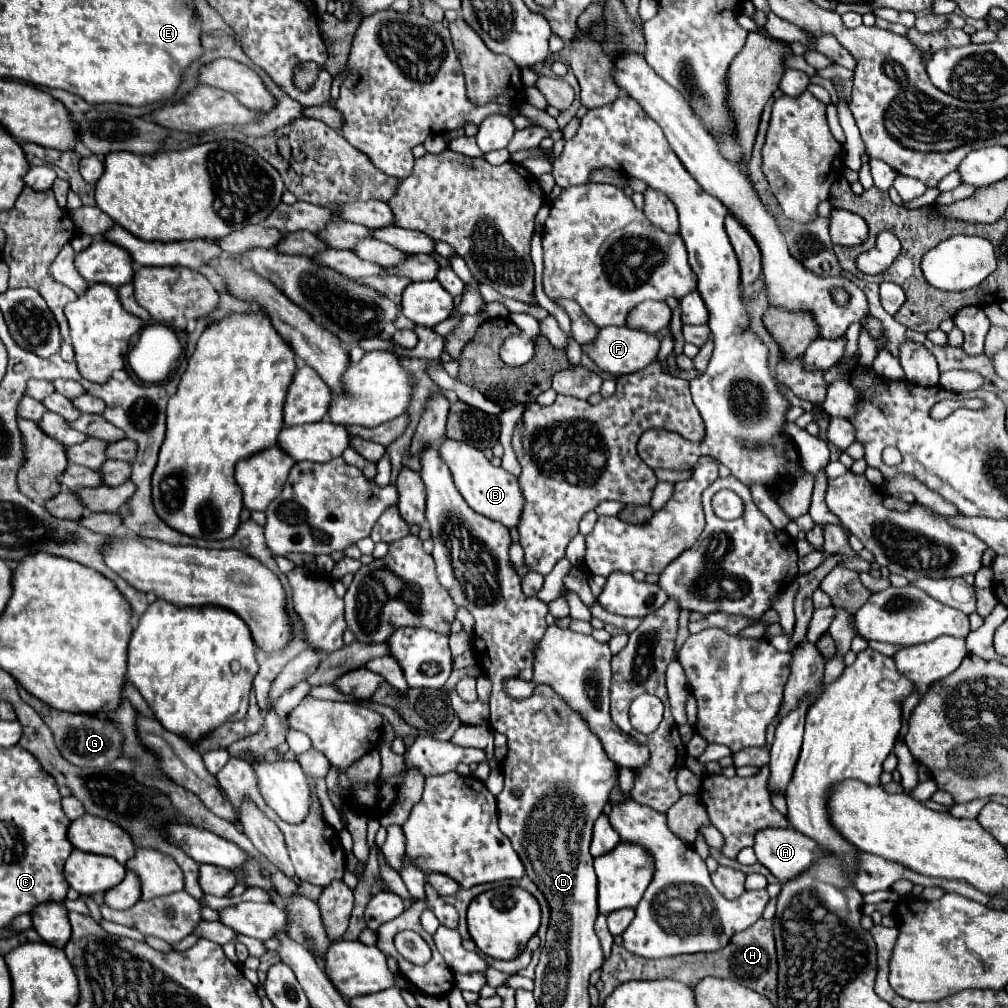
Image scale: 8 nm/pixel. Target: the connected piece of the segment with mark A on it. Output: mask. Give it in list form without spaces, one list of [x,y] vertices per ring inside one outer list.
[[[767,828],[755,834],[755,854],[759,858],[759,862],[783,884],[789,882],[793,878],[797,878],[797,874],[807,872],[815,860],[819,860],[821,856],[827,856],[827,852],[809,836],[797,832],[795,828]]]

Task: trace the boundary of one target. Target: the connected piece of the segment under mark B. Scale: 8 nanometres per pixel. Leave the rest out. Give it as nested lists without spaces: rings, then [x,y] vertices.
[[[445,438],[445,442],[439,446],[439,452],[441,452],[441,458],[447,462],[447,466],[449,466],[451,474],[453,474],[455,486],[459,488],[461,496],[467,500],[467,504],[475,512],[479,512],[479,514],[483,514],[483,516],[487,516],[491,520],[497,520],[497,522],[505,524],[507,528],[517,528],[523,506],[525,506],[517,476],[509,474],[503,468],[493,466],[485,458],[483,452],[479,452],[477,448],[473,448],[469,444],[461,444],[461,442]]]

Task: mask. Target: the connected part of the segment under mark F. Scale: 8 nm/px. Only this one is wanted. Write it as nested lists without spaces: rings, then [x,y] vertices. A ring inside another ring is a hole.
[[[607,326],[599,330],[599,336],[593,344],[583,346],[583,352],[591,356],[591,360],[603,370],[609,372],[613,376],[623,376],[623,374],[631,374],[631,372],[639,372],[643,368],[647,368],[659,352],[659,338],[653,334],[645,334],[641,330],[633,330],[627,326]]]

